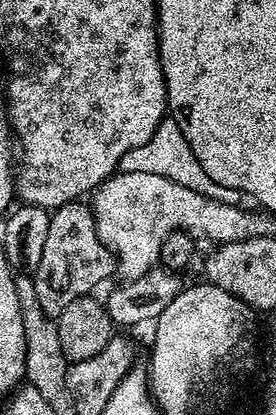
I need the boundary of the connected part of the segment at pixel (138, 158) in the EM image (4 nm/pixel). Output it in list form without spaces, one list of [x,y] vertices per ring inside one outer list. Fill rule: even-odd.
[[[171,118],[161,120],[155,134],[151,134],[151,139],[143,142],[143,146],[135,146],[135,150],[127,150],[127,154],[123,154],[120,171],[127,174],[160,174],[163,178],[171,178],[171,182],[179,182],[179,186],[195,190],[206,201],[218,200],[237,206],[243,200],[242,192],[231,190],[231,186],[219,186],[219,182],[215,182],[215,178],[208,176],[207,170],[199,166],[199,158],[195,158],[191,146],[187,146],[183,130],[179,130],[179,126]]]

